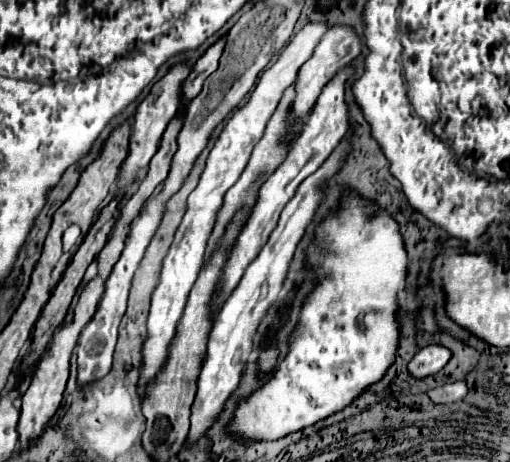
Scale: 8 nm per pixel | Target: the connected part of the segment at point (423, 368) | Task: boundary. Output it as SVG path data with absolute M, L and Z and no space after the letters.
M427 345L407 363L407 371L411 377L423 379L439 373L449 359L451 359L451 351L445 349L443 345Z

